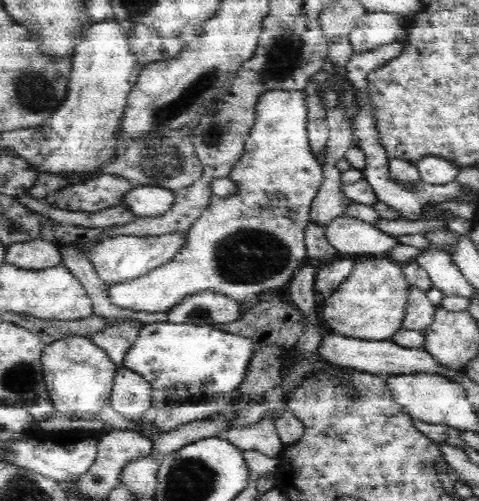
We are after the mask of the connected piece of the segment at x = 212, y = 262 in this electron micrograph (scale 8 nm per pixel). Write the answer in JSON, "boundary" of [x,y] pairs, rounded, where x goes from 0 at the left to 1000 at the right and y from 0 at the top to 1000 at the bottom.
{"boundary":[[[572,178],[537,196],[511,301],[480,345],[480,359],[501,377],[501,393],[451,397],[447,389],[434,415],[388,465],[388,485],[367,513],[288,557],[223,569],[225,597],[236,611],[280,623],[349,625],[409,583],[455,581],[493,601],[509,601],[547,581],[589,573],[610,557],[639,517],[635,461],[647,439],[651,401],[676,361],[674,331],[656,313],[643,277],[639,194],[639,186]]]}

